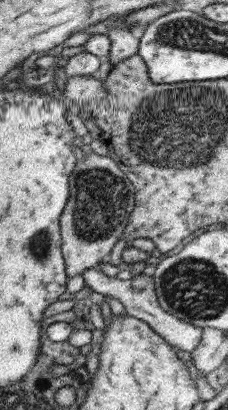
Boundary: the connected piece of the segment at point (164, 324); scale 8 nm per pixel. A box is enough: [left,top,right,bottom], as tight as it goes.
[82,259,201,353]

